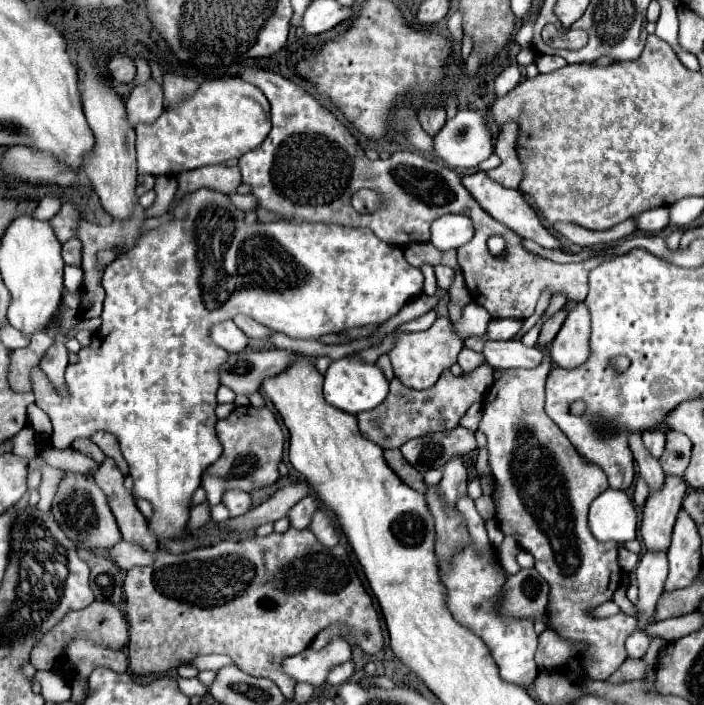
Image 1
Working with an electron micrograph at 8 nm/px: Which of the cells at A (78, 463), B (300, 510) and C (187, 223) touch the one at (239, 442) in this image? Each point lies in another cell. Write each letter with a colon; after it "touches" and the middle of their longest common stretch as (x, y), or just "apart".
A: apart
B: apart
C: touches (219, 455)

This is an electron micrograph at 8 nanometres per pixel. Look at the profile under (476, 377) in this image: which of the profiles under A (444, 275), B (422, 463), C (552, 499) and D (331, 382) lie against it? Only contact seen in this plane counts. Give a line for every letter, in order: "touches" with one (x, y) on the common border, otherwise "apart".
A: apart
B: touches (428, 432)
C: touches (488, 390)
D: touches (378, 404)

